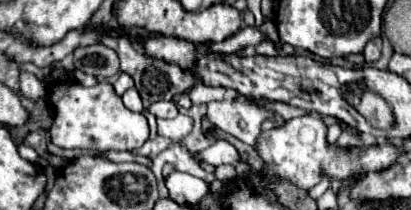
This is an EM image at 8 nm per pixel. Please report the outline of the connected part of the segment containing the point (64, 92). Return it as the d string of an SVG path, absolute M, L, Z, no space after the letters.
M60 82L60 84L56 84L56 86L50 88L50 102L54 106L54 122L52 122L52 128L50 128L50 138L52 138L52 144L56 144L60 148L82 148L82 150L100 150L100 152L106 152L106 150L138 150L148 140L148 122L146 122L146 116L130 112L122 104L122 98L114 94L114 90L112 90L112 86L108 82L98 82L92 88L84 88L78 82Z

